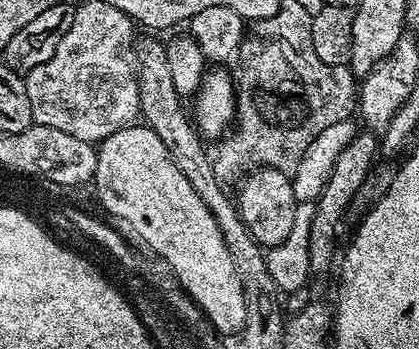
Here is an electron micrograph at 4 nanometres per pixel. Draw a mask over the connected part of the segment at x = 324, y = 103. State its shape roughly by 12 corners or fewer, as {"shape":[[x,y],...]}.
{"shape":[[344,65],[305,105],[235,89],[213,157],[237,187],[262,167],[292,175],[326,127],[354,116]]}

